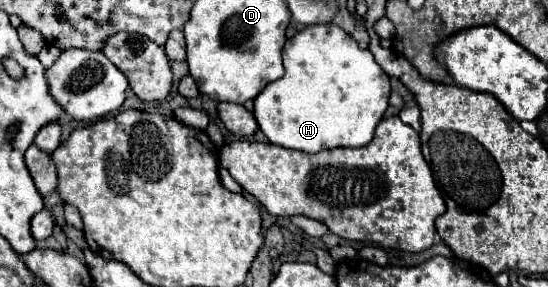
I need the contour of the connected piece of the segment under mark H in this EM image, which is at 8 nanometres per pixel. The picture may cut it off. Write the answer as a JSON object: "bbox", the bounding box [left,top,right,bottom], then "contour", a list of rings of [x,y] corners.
{"bbox":[254,23,390,153],"contour":[[[328,23],[310,25],[298,31],[286,41],[282,57],[284,77],[268,83],[254,99],[254,117],[270,143],[304,153],[318,153],[336,147],[364,147],[368,141],[372,141],[374,129],[388,107],[390,77],[378,67],[374,55],[368,49],[360,49],[344,29]]]}

